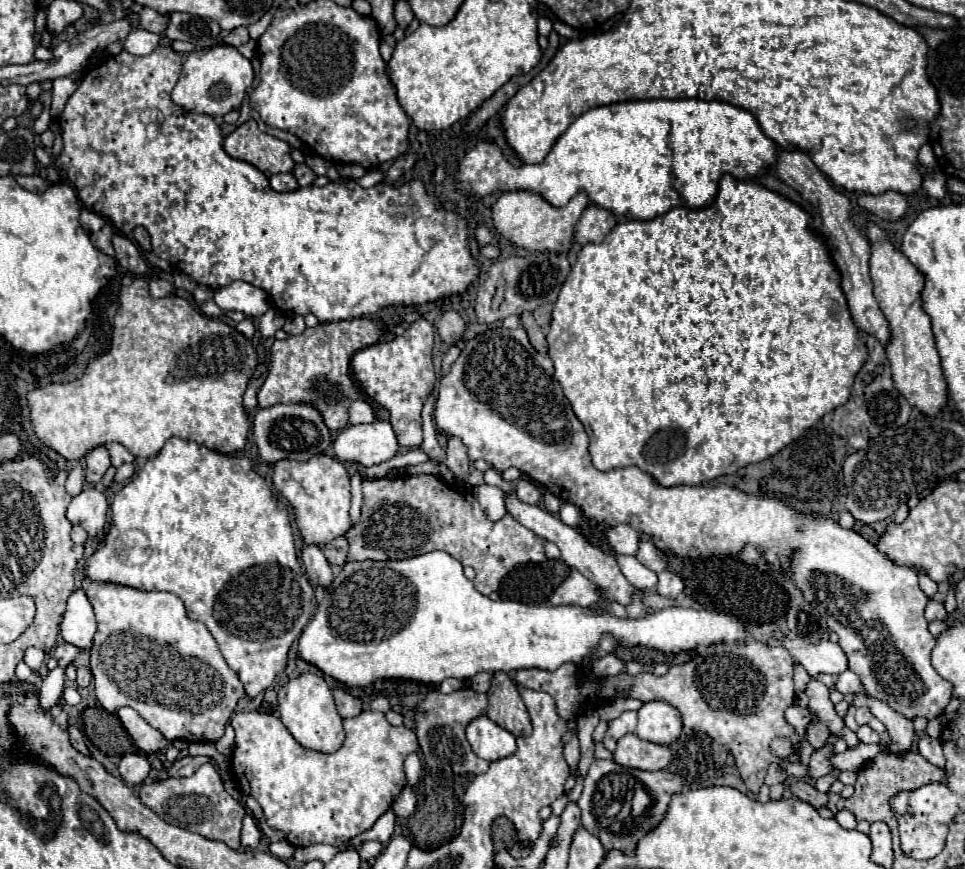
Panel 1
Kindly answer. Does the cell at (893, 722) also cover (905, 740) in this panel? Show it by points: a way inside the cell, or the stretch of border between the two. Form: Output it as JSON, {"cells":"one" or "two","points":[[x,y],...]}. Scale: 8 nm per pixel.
{"cells":"one","points":[[901,731]]}

